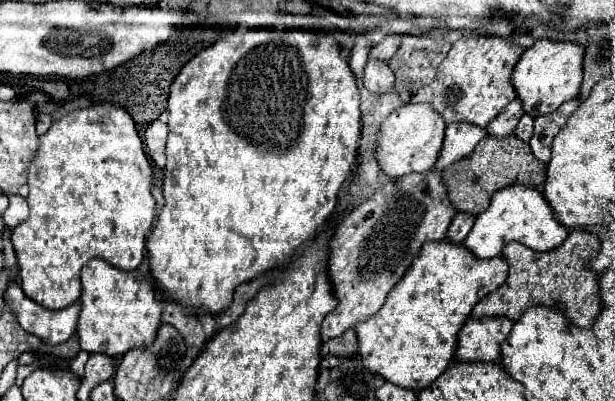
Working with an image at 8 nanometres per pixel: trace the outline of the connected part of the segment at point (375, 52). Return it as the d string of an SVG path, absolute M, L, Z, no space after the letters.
M387 35L377 47L371 49L369 53L369 59L379 59L379 61L387 61L393 57L393 53L397 51L401 43L401 35Z

